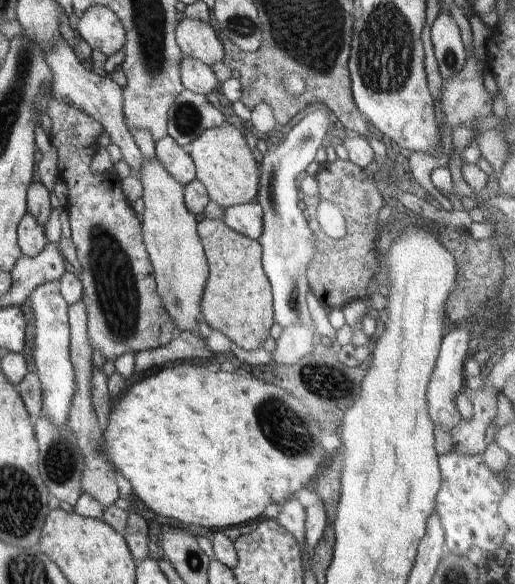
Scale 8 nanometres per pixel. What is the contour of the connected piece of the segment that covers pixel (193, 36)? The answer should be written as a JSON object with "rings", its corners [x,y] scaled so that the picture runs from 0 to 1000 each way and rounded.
{"rings":[[[351,27],[340,58],[359,98],[388,103],[408,115],[435,101],[435,79],[406,39]]]}

